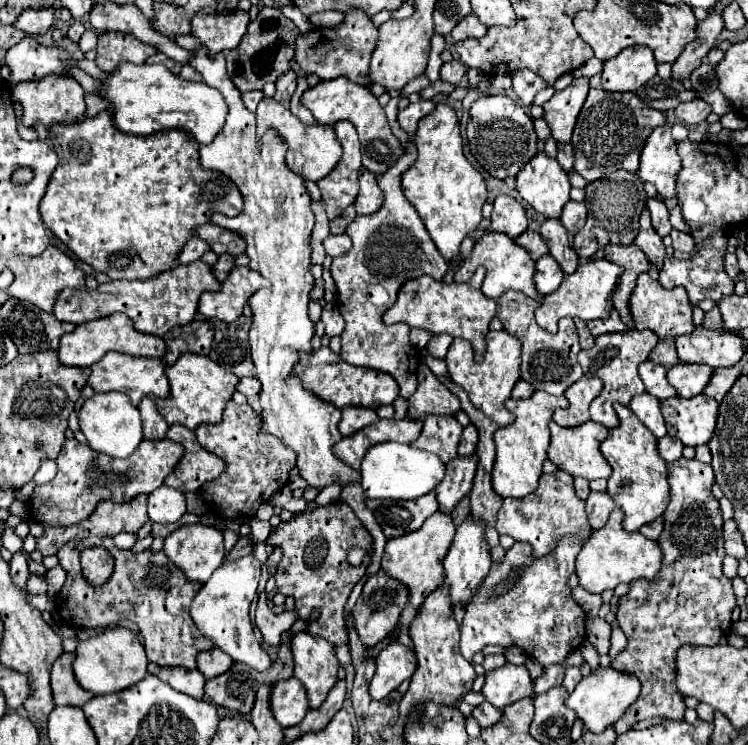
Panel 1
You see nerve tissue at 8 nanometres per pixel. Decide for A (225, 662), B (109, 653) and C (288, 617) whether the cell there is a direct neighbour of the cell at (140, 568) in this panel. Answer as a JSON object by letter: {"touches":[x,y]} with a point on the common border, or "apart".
{"A":{"touches":[199,653]},"B":{"touches":[144,648]},"C":"apart"}

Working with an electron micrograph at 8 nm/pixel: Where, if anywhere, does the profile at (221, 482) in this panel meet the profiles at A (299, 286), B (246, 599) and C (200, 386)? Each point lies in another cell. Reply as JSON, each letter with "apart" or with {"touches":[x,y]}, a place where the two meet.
{"A":{"touches":[278,439]},"B":"apart","C":{"touches":[221,418]}}

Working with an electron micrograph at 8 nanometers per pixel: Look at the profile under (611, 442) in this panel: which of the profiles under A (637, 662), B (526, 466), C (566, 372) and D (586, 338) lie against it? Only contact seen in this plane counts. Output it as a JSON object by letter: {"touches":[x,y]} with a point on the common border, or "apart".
{"A":{"touches":[669,489]},"B":"apart","C":"apart","D":"apart"}

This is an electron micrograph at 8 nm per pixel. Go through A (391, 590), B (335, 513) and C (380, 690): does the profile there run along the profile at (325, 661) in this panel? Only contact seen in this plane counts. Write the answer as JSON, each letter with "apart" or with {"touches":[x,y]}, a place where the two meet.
{"A":"apart","B":{"touches":[321,637]},"C":"apart"}

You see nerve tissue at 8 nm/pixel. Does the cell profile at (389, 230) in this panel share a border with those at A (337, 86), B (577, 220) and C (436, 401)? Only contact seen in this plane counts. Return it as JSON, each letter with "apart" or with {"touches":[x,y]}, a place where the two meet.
{"A":{"touches":[393,164]},"B":"apart","C":{"touches":[416,379]}}

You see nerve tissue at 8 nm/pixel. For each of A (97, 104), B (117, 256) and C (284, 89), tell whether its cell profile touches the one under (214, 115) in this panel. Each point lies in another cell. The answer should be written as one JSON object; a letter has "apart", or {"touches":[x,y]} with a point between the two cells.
{"A":{"touches":[106,98]},"B":{"touches":[152,133]},"C":"apart"}

